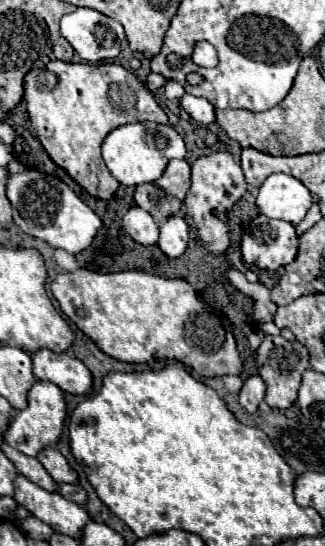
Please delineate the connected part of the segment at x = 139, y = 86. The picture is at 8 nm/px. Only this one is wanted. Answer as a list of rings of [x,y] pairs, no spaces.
[[[51,61],[43,69],[31,69],[25,75],[25,101],[37,139],[53,163],[65,169],[91,197],[107,201],[119,189],[119,181],[109,173],[101,157],[105,137],[127,123],[155,121],[169,125],[153,93],[131,71],[117,63],[89,65]]]

